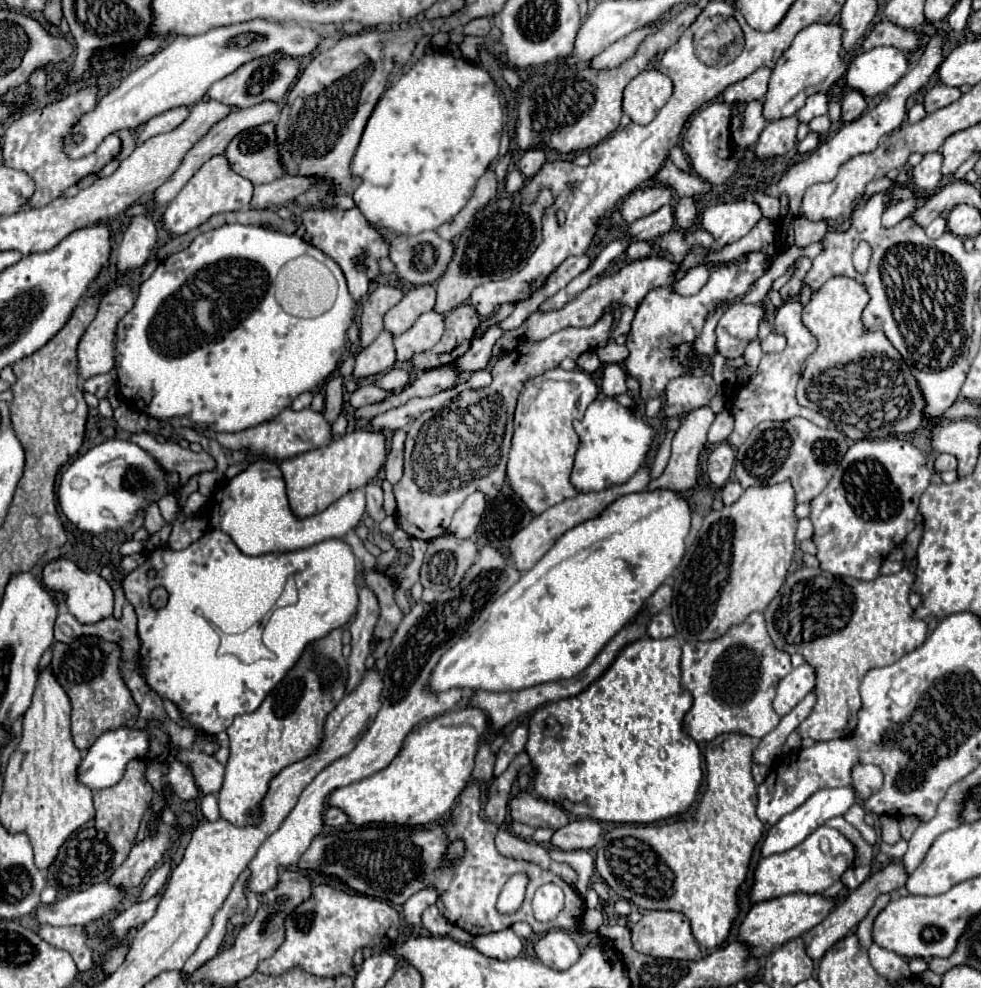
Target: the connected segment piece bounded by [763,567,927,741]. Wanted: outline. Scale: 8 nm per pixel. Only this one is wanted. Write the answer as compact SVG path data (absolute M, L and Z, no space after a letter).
M797 569L789 575L773 597L773 601L763 611L767 633L777 649L791 653L801 653L803 659L815 669L817 703L811 715L799 725L797 733L801 739L811 737L813 741L829 741L835 737L845 737L853 733L857 723L857 711L861 707L859 683L869 669L885 667L897 663L903 655L917 649L927 637L927 623L913 619L913 609L907 601L915 575L909 569L901 569L895 575L879 575L873 581L857 581L851 577L835 577L821 569Z

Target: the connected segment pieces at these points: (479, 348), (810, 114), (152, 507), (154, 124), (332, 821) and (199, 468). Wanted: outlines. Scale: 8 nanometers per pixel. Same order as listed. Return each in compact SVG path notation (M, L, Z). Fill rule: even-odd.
M493 323L479 341L473 341L467 355L463 355L461 359L457 359L459 363L459 371L461 373L473 373L479 369L485 369L489 363L489 355L491 355L491 347L493 343L503 335L503 329L499 327L499 323Z
M815 93L815 95L807 97L807 103L803 105L803 109L797 111L797 117L799 117L799 121L809 123L817 115L827 115L827 107L829 107L827 93Z
M149 503L147 511L145 511L145 529L147 529L149 533L155 533L155 531L159 531L163 525L165 525L165 521L163 521L163 517L161 517L161 511L159 511L157 503Z
M175 107L175 109L171 109L171 111L165 111L165 113L153 117L151 121L145 123L145 127L143 127L143 131L141 131L139 139L137 139L137 145L143 143L145 139L153 137L153 135L173 131L175 127L179 127L179 125L187 119L187 115L189 115L189 109L187 109L187 107Z
M329 807L325 819L327 819L329 827L343 827L347 823L347 815L343 811L339 811L339 809L333 809L333 807Z
M135 433L131 435L131 441L143 447L143 451L147 451L161 465L163 471L177 471L181 483L187 483L187 479L195 473L203 473L215 467L215 461L205 451L193 453L191 449L181 449L175 441L159 443L147 433Z

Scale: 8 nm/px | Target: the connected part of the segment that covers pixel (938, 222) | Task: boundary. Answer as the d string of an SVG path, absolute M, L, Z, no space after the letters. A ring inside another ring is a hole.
M939 215L939 219L933 219L927 227L925 227L925 233L929 239L937 239L939 235L943 235L943 231L947 229L947 219L943 215Z

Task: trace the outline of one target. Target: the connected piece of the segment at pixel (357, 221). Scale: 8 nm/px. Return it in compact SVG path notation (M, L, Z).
M315 207L315 209L305 209L301 213L301 221L305 225L305 235L303 241L311 243L313 247L321 249L325 255L329 255L345 273L349 293L355 301L365 297L369 293L371 281L375 281L381 273L379 261L383 257L389 257L389 247L385 237L377 231L377 227L371 227L367 219L363 219L363 213L353 207L353 209L337 209L337 207Z

